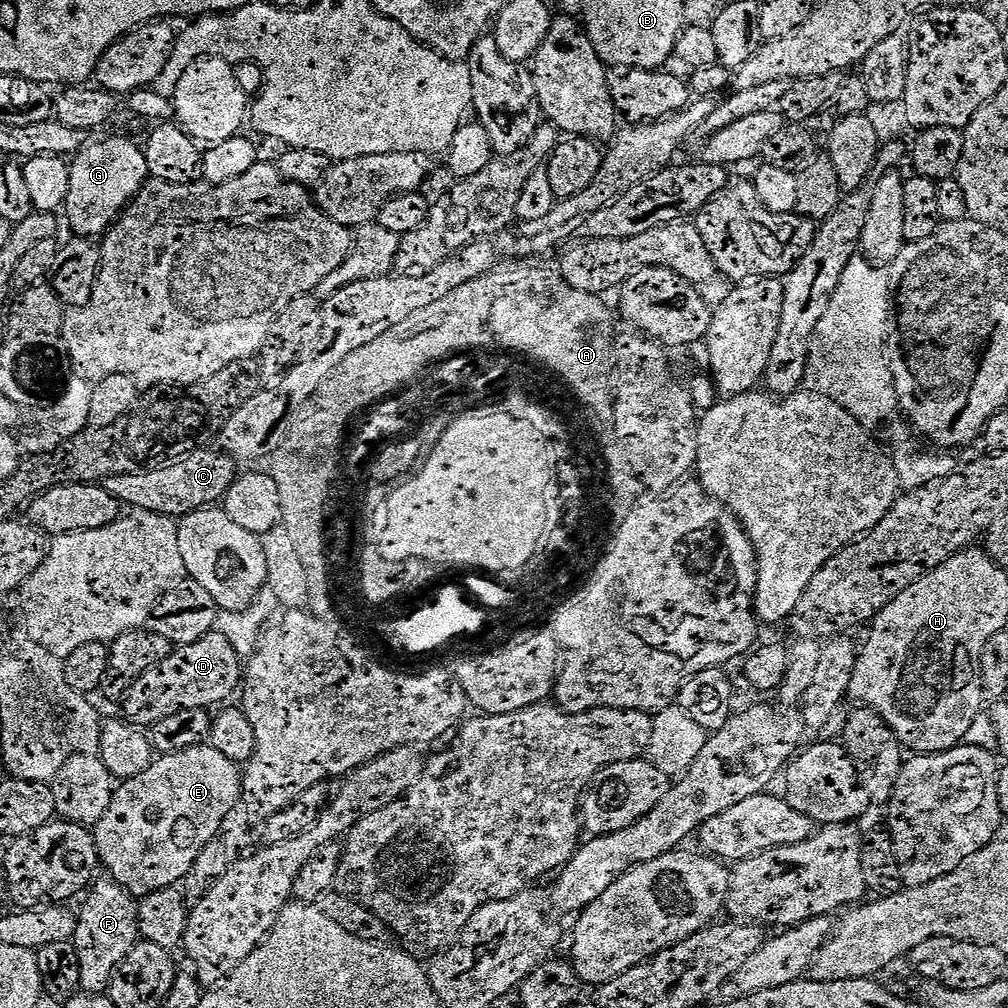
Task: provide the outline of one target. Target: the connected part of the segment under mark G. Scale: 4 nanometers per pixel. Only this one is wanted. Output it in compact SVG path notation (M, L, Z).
M104 136L101 140L89 139L76 156L70 160L70 186L62 205L62 212L68 215L72 228L81 232L84 238L100 238L116 223L121 212L131 204L136 193L144 187L149 179L148 163L144 149L135 144L128 136Z

